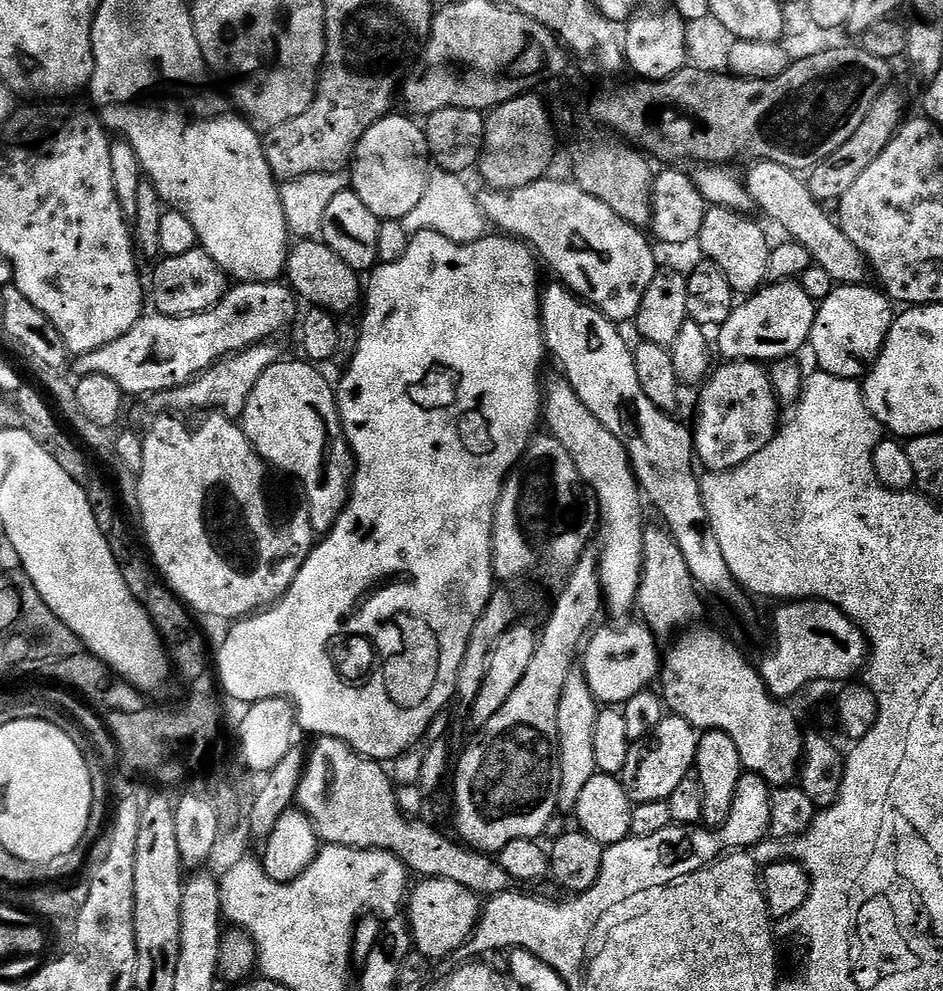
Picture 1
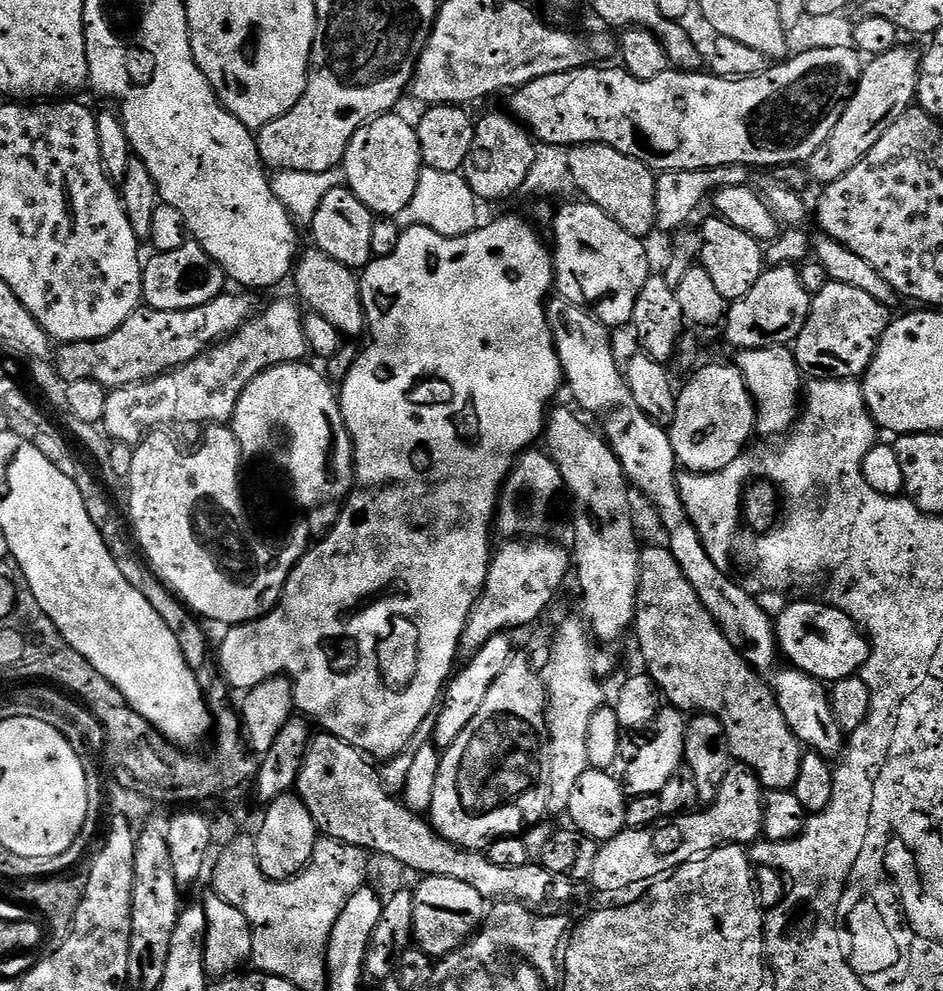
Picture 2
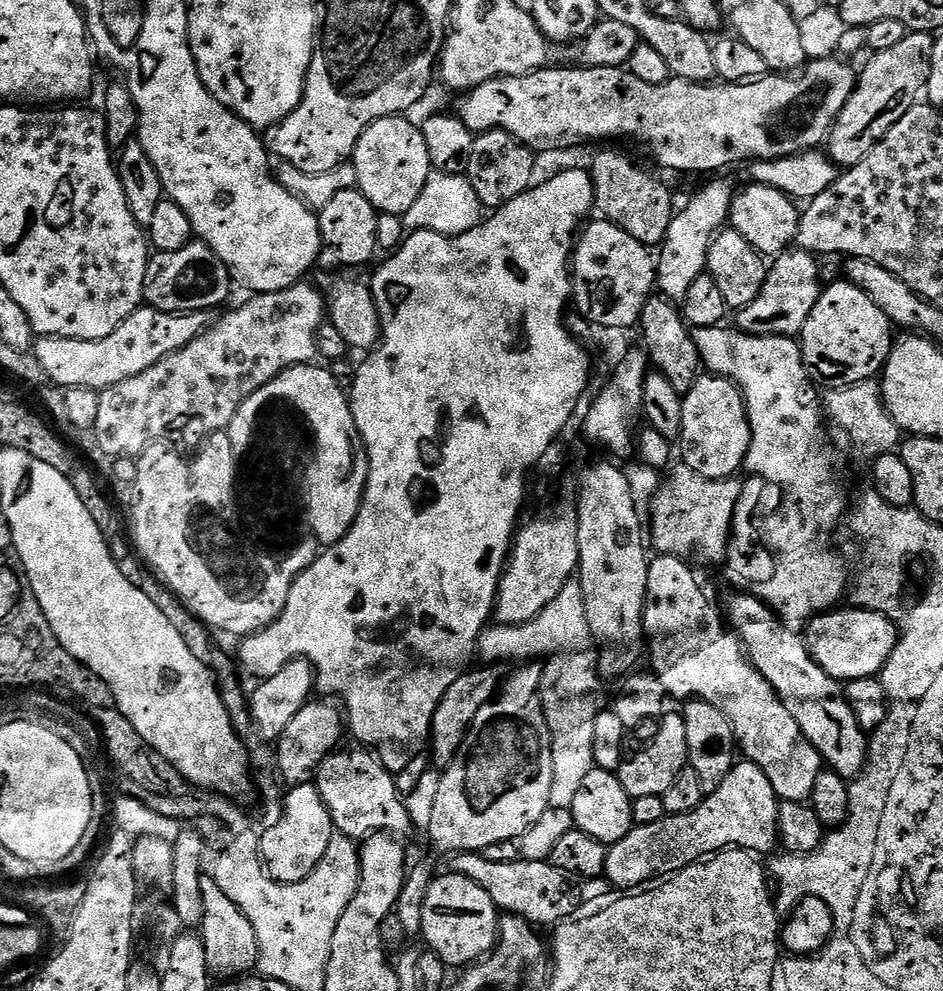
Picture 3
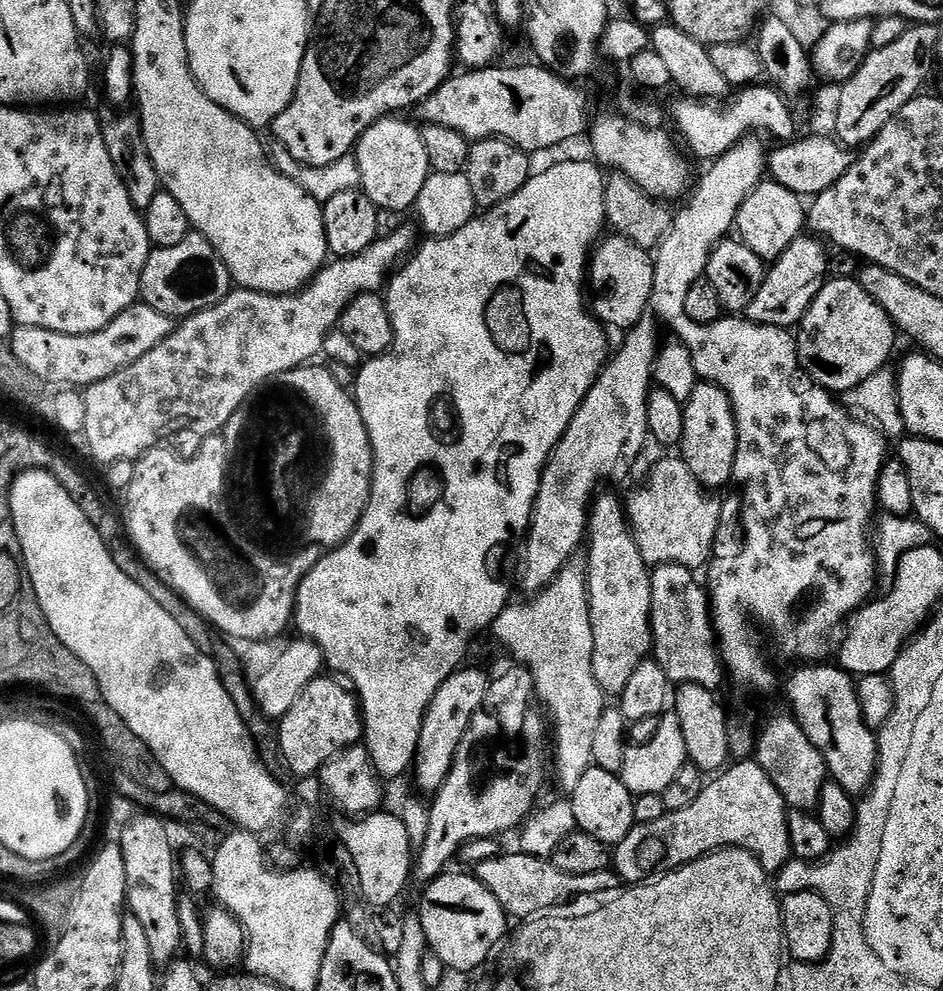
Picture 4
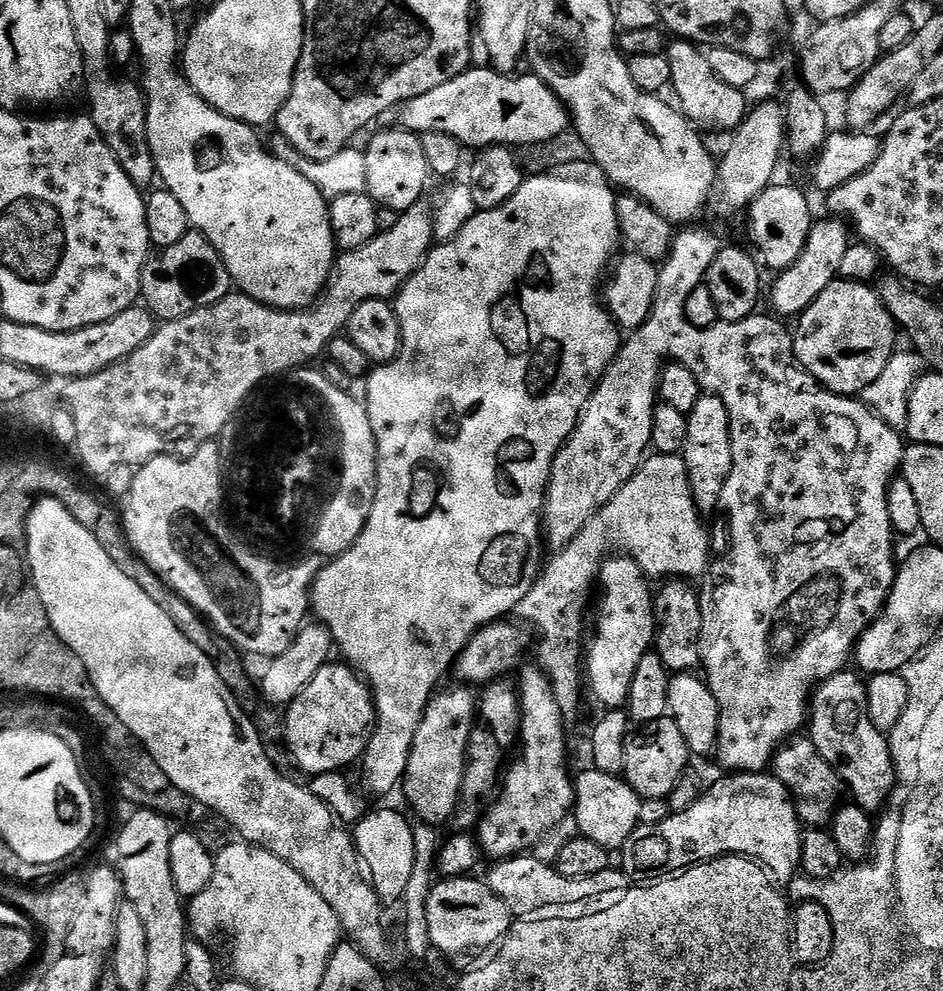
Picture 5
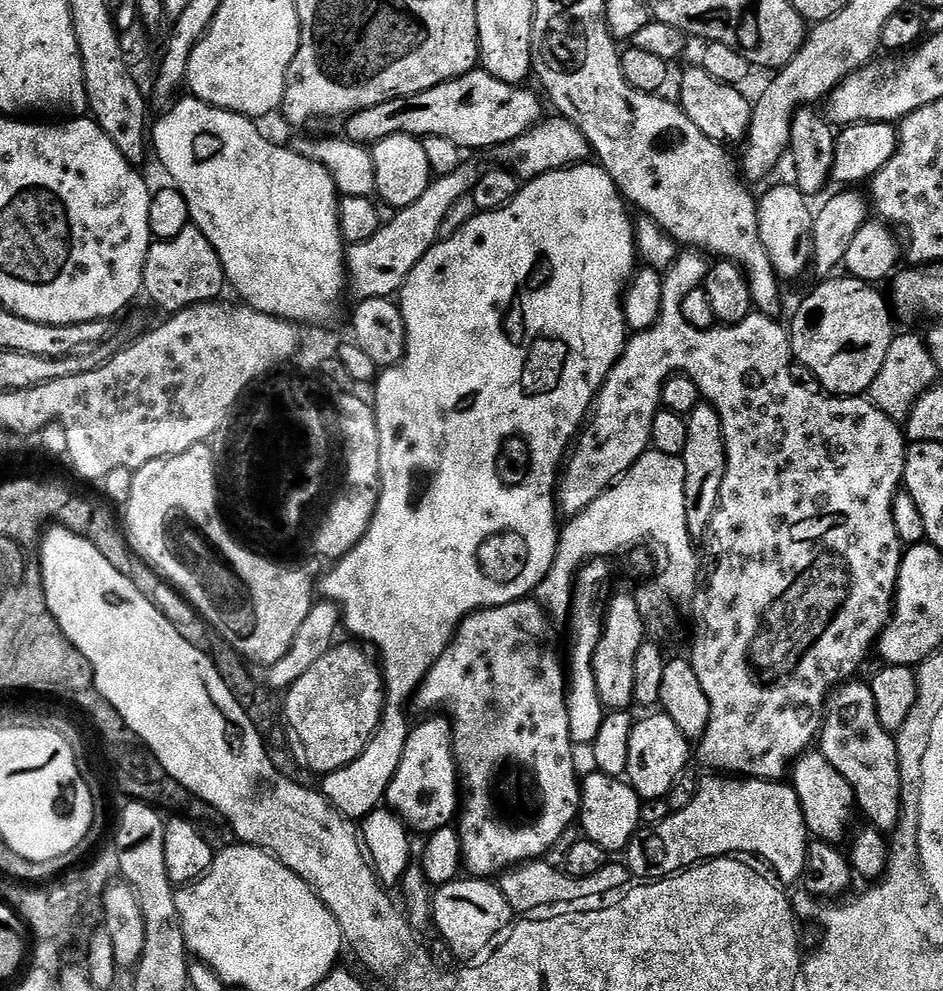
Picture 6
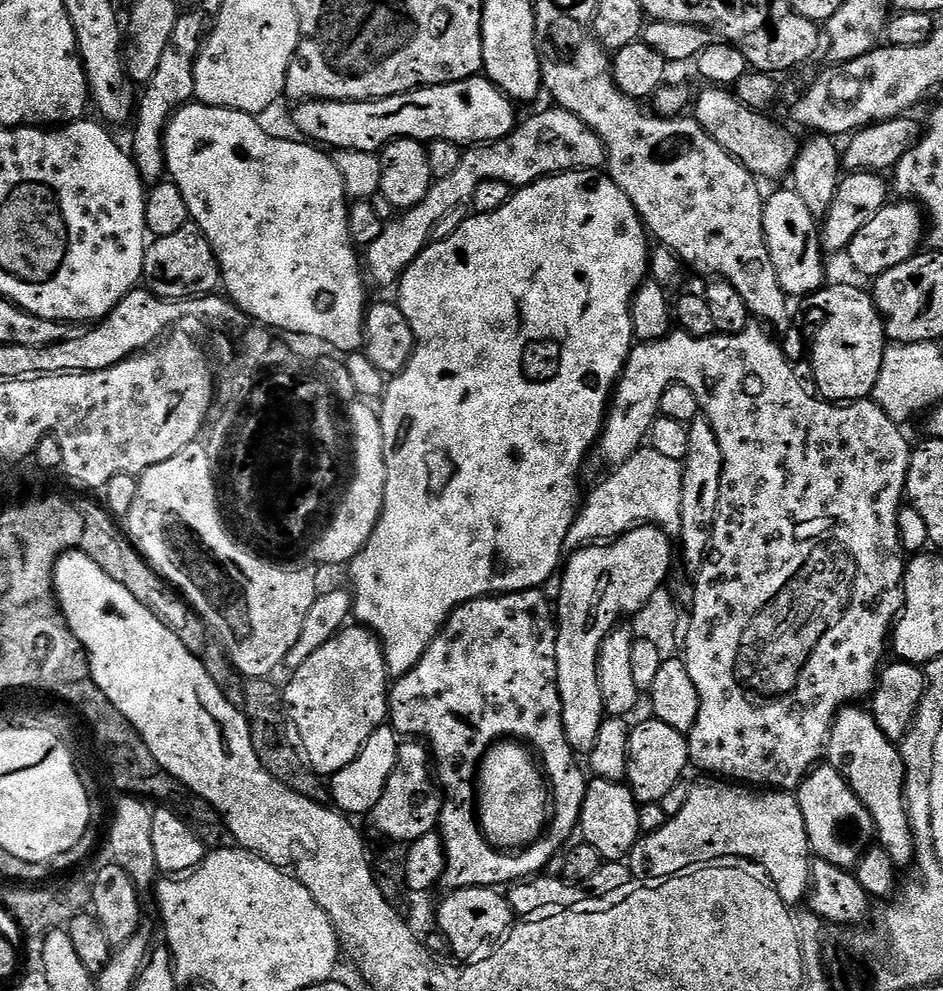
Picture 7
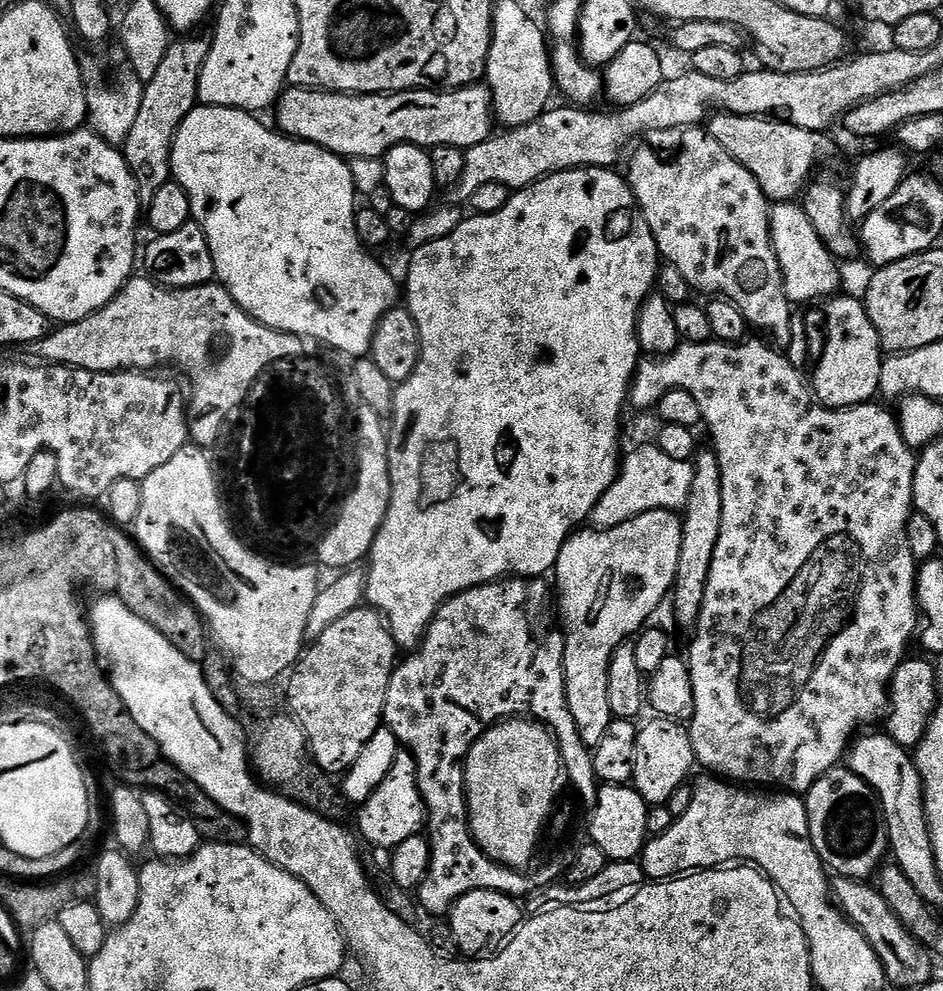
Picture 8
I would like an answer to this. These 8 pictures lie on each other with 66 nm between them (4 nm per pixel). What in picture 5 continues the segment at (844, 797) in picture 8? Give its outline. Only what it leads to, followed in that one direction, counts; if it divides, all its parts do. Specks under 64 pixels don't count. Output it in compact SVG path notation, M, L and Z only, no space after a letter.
M792 738L787 741L772 757L771 775L788 787L789 794L796 802L796 813L801 821L808 826L824 826L831 821L836 813L838 801L842 796L842 781L836 771L818 754L811 739Z

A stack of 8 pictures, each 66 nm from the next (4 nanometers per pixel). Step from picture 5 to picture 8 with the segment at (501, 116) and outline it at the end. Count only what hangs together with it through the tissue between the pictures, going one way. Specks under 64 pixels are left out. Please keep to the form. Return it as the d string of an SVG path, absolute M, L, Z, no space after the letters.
M288 86L276 101L275 112L275 127L283 135L317 144L335 156L353 161L381 159L399 144L413 144L429 150L467 150L486 142L494 132L492 93L484 86L367 94Z

